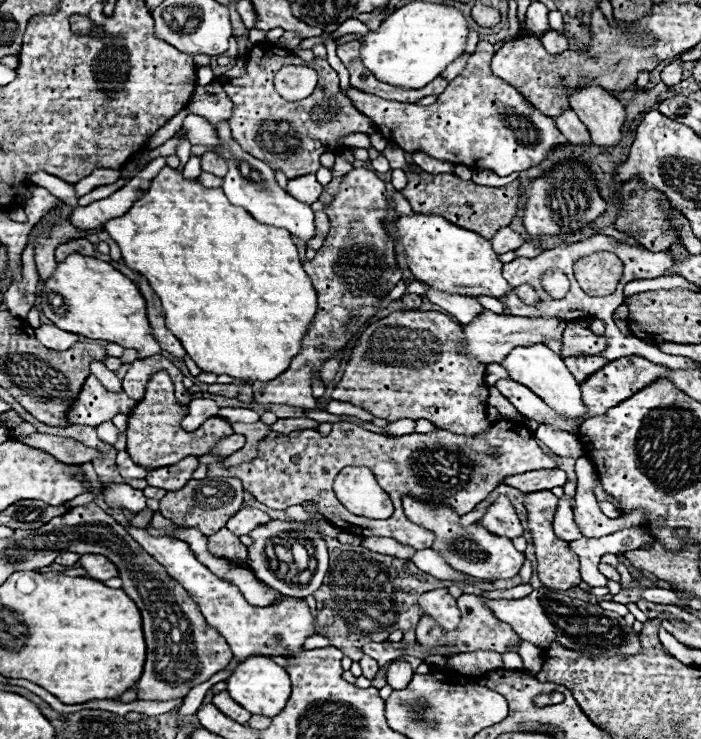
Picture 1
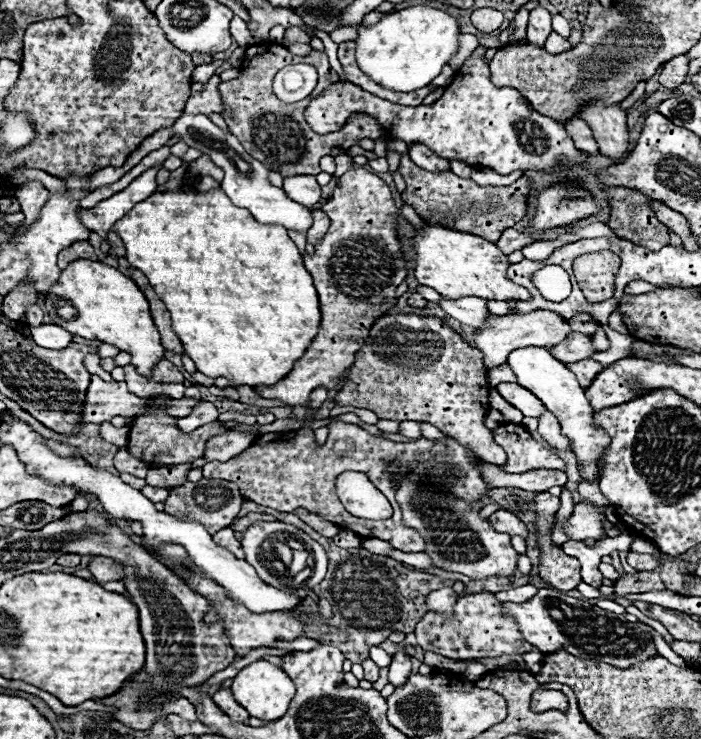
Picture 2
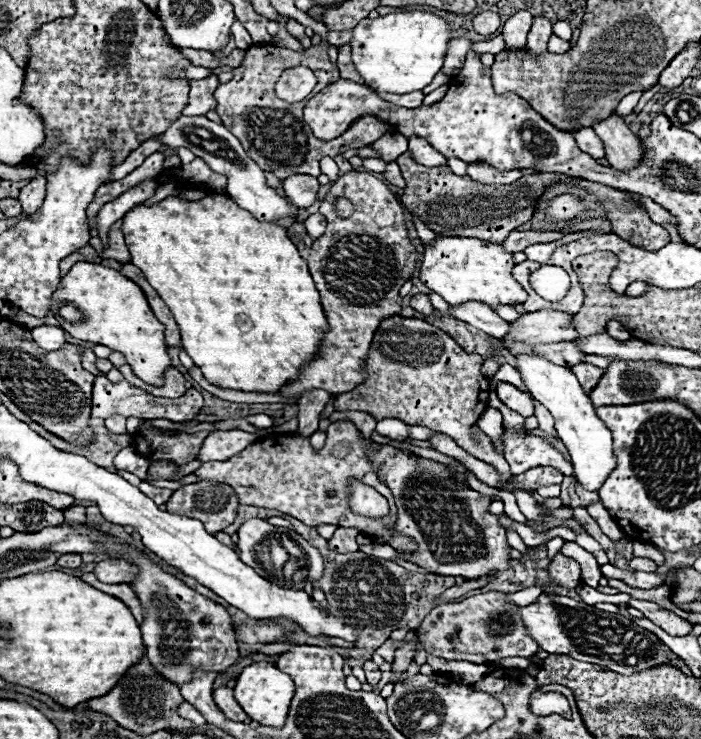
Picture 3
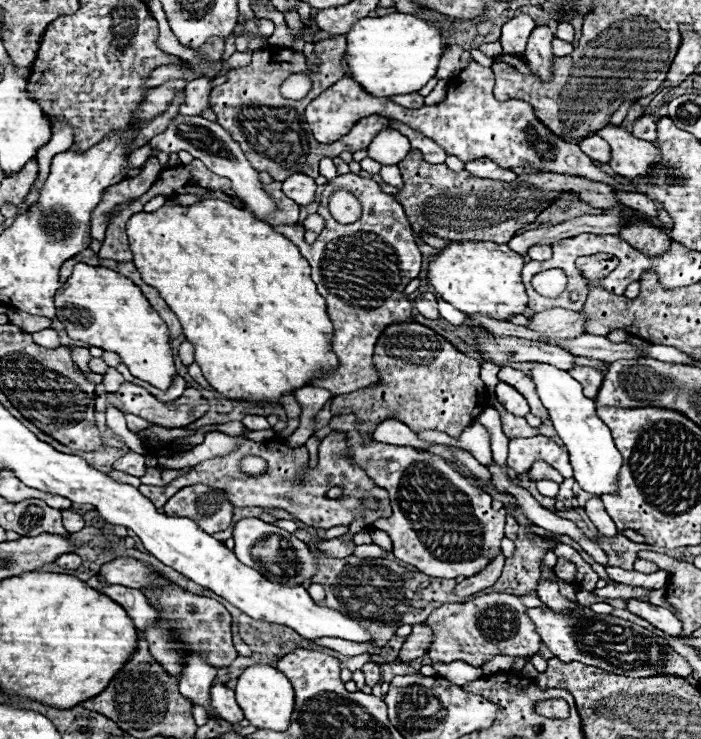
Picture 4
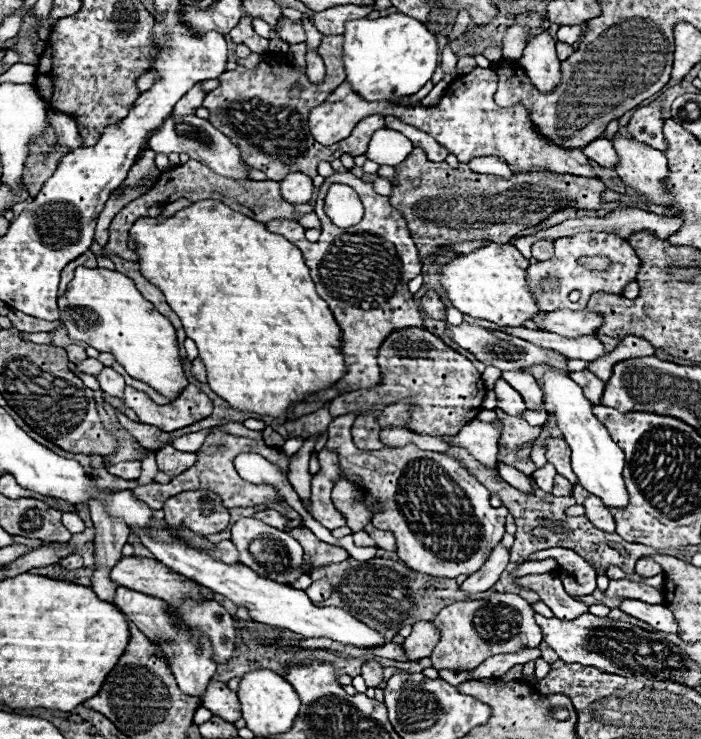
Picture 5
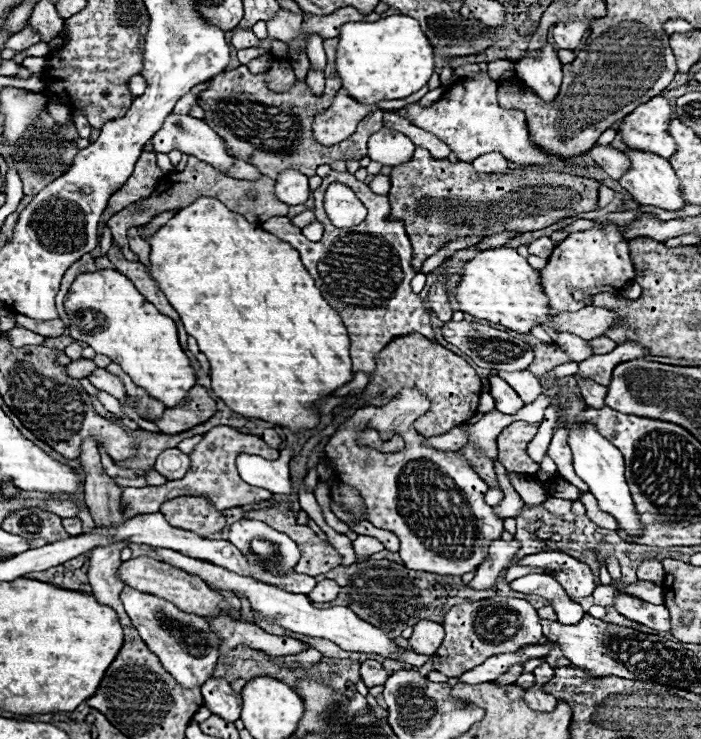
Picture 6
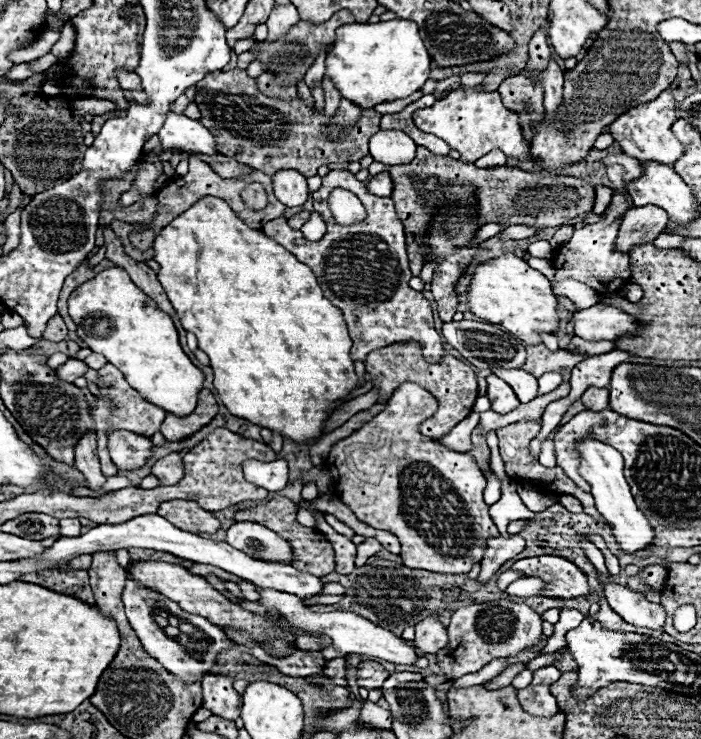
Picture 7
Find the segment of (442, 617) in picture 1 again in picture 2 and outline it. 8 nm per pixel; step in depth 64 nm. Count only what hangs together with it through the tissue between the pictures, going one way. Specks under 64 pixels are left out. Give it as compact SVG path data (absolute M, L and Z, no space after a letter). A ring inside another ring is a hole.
M440 588L440 590L436 590L436 592L432 592L428 596L426 604L428 604L428 608L432 612L446 614L446 612L452 610L452 606L456 604L456 600L458 600L458 594L454 592L454 588Z

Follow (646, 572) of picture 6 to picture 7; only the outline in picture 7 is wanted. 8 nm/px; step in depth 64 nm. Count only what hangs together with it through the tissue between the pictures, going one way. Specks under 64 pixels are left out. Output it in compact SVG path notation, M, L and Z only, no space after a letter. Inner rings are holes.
M648 566L648 568L644 568L644 570L640 572L640 576L642 576L642 580L644 580L648 586L652 586L654 590L662 590L668 572L666 572L666 568L662 568L662 566Z

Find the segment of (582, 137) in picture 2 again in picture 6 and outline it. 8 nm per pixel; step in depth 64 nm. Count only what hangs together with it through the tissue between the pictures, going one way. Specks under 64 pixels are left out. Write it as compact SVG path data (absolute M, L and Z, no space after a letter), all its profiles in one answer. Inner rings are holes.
M594 146L588 154L602 170L608 172L612 180L620 180L620 174L624 174L624 170L628 168L628 156L610 146Z

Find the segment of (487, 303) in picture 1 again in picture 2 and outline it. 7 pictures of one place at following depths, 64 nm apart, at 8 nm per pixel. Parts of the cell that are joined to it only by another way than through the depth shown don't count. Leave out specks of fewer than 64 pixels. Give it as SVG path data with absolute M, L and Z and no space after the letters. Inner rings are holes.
M488 300L487 306L488 306L488 310L492 314L497 315L497 316L504 316L504 315L513 313L508 302Z

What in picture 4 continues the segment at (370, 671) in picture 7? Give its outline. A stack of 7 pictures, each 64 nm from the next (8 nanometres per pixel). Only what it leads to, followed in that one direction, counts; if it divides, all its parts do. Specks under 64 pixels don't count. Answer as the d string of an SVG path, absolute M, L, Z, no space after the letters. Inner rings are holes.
M366 662L366 664L362 666L362 672L364 672L364 676L366 676L366 686L376 686L376 684L380 682L380 678L382 678L380 666L378 666L376 662Z

